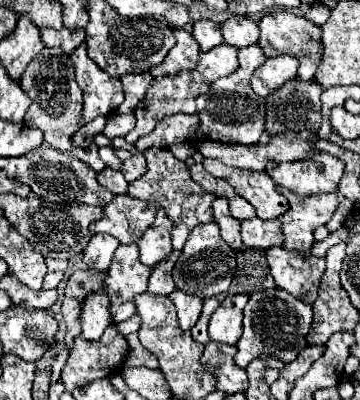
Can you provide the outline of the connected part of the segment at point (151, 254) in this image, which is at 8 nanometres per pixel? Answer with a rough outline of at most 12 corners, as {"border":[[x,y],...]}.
{"border":[[157,207],[155,223],[143,233],[139,261],[147,267],[171,251],[171,221]]}

